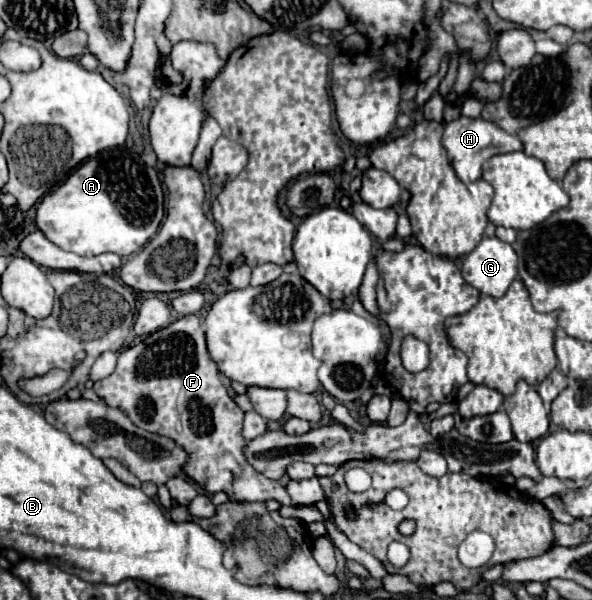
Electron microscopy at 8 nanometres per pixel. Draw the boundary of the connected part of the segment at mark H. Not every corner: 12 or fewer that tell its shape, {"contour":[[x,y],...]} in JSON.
{"contour":[[482,118],[444,124],[442,146],[464,184],[482,164],[522,150],[518,136]]}

